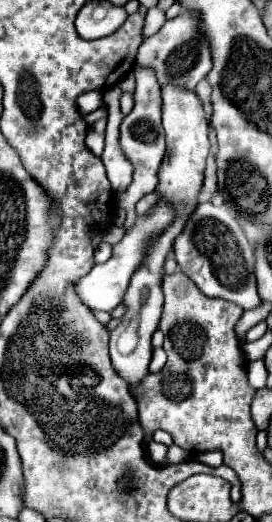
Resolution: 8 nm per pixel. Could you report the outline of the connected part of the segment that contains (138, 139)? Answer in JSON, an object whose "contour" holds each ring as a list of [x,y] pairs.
{"contour":[[[135,67],[133,69],[135,79],[137,79],[137,89],[135,89],[135,105],[131,109],[131,113],[123,119],[121,123],[121,149],[125,151],[127,159],[133,163],[135,173],[133,173],[133,183],[127,187],[125,193],[117,195],[117,203],[119,207],[123,207],[127,211],[127,219],[135,219],[135,205],[137,201],[145,195],[155,191],[157,183],[159,183],[159,167],[165,155],[165,131],[161,127],[161,111],[159,111],[159,83],[157,77],[153,73],[151,67]]]}

